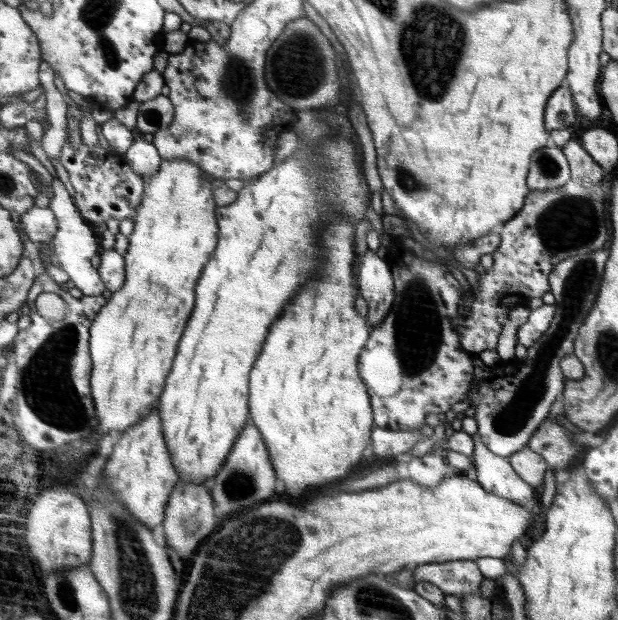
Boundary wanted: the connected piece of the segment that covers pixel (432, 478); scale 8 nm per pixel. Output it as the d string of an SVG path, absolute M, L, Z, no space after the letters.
M426 453L424 456L413 457L408 462L408 473L404 477L412 479L423 487L436 486L447 474L447 463L444 453Z

